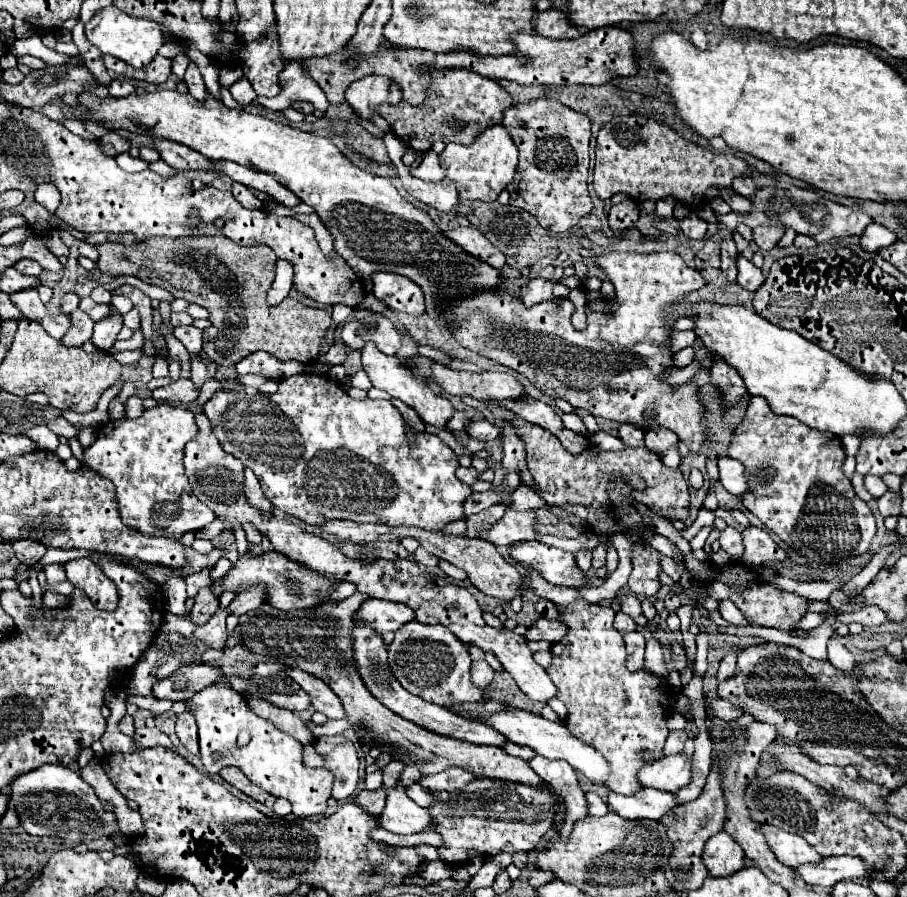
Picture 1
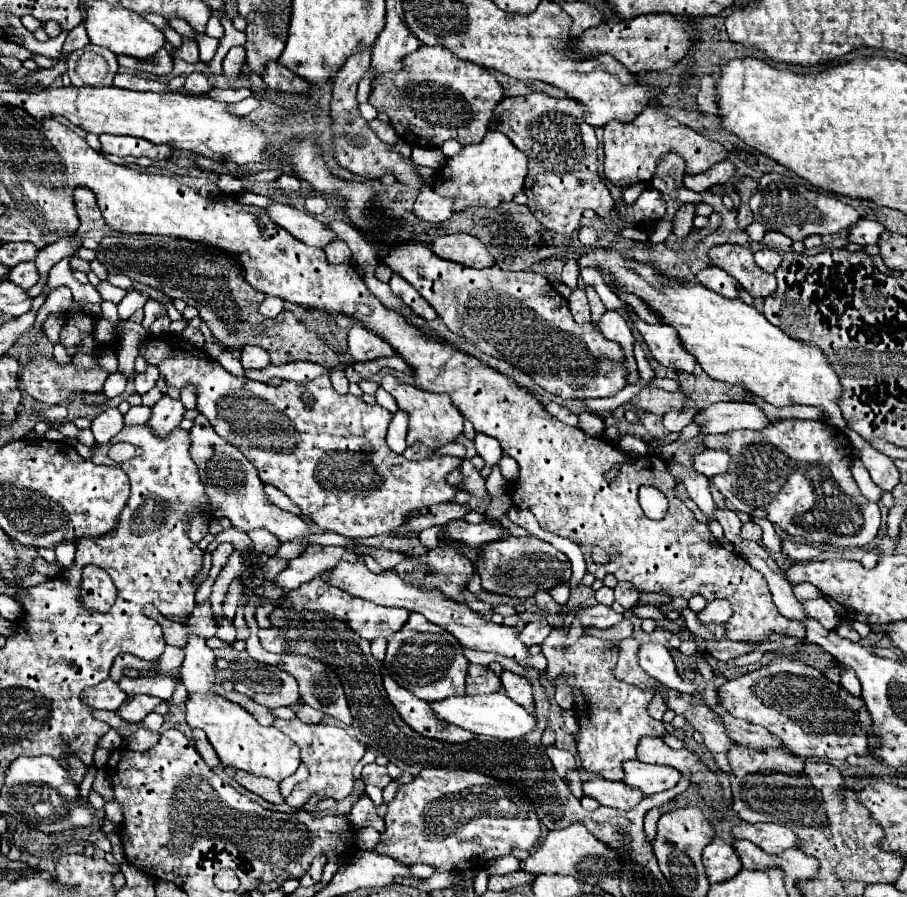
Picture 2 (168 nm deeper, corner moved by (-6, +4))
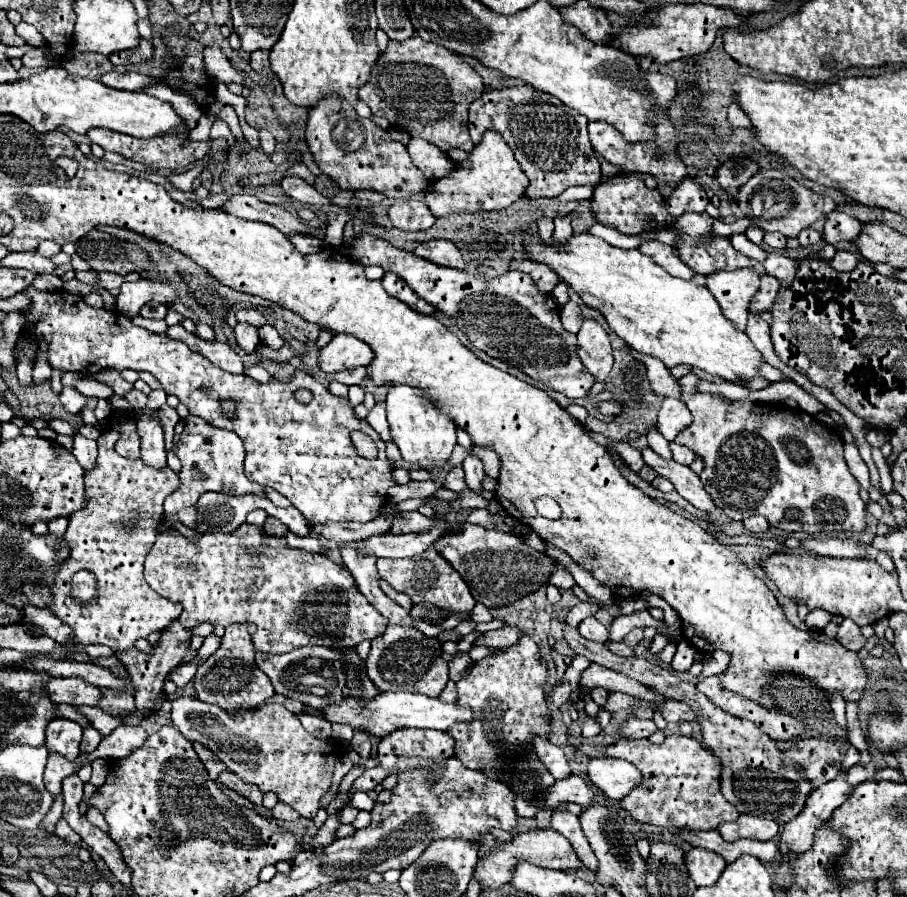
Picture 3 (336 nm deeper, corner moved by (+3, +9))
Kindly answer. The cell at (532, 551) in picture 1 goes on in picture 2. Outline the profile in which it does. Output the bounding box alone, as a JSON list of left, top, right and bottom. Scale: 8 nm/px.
[475,535,571,597]

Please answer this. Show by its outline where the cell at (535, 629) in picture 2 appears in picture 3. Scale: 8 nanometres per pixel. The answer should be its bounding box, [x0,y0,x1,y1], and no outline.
[474,624,518,650]

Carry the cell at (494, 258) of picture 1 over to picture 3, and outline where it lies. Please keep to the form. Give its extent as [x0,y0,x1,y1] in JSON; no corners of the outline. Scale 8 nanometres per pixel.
[414,240,466,270]

